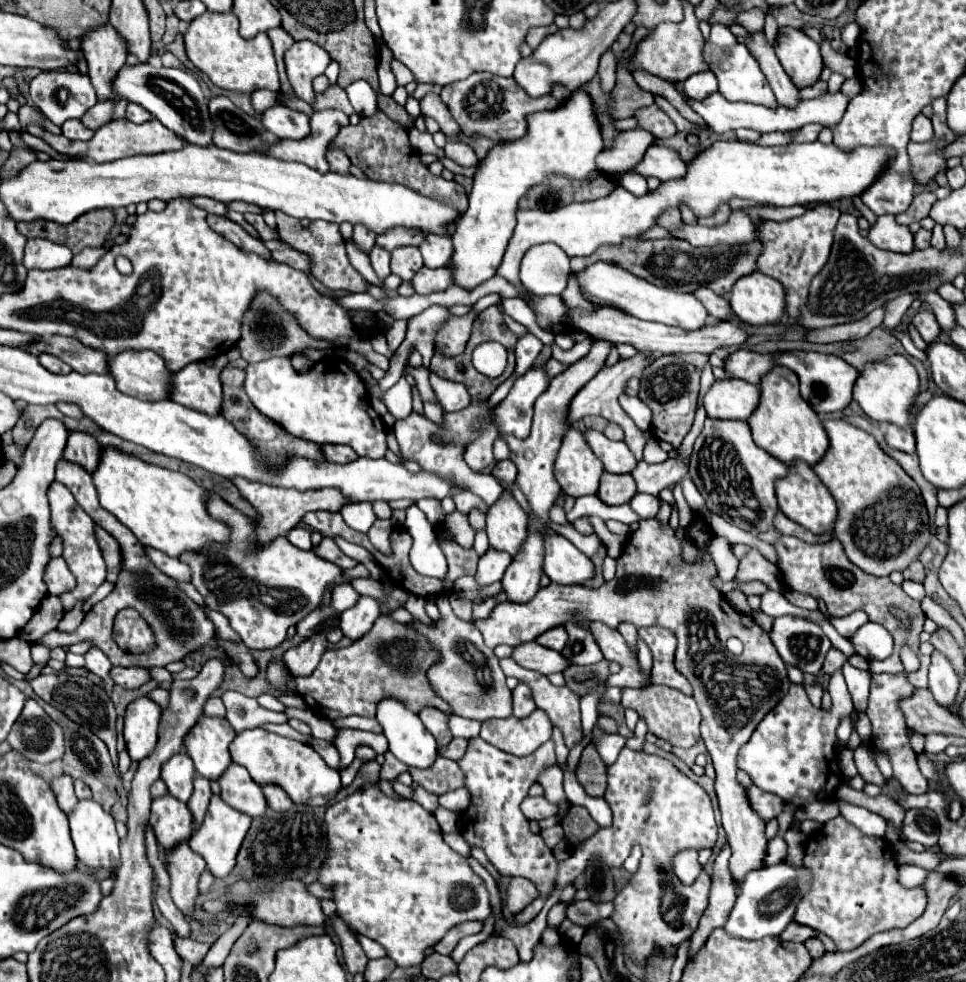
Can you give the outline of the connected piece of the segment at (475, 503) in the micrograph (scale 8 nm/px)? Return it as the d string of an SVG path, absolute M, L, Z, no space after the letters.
M456 491L456 495L452 495L452 499L456 503L456 509L462 513L468 513L472 507L480 507L482 511L488 511L488 505L470 491Z

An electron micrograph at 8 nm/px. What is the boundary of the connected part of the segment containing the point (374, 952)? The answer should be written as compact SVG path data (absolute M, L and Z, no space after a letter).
M358 935L358 943L362 945L362 949L364 949L364 953L368 955L368 959L378 959L378 957L384 957L384 949L376 943L376 941L372 941L372 939L368 939L368 937L360 937Z

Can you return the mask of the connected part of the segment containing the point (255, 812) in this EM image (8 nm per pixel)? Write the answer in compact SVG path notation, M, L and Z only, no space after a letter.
M232 763L218 783L222 789L222 799L236 811L246 813L252 819L262 817L266 813L268 803L264 799L264 791L258 783L252 781L244 767Z

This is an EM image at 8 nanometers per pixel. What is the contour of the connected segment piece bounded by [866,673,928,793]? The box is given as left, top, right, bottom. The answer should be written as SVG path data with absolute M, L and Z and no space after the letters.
M880 673L880 675L872 675L872 685L870 685L870 699L868 699L868 709L866 715L872 721L872 745L876 749L882 749L890 755L892 767L894 767L894 777L900 779L900 783L904 785L904 789L908 793L926 793L928 791L928 781L924 779L924 775L918 769L916 763L916 753L912 751L910 743L908 743L908 735L906 735L906 721L902 711L898 709L898 701L912 695L912 685L906 681L904 675L888 675L888 673Z

